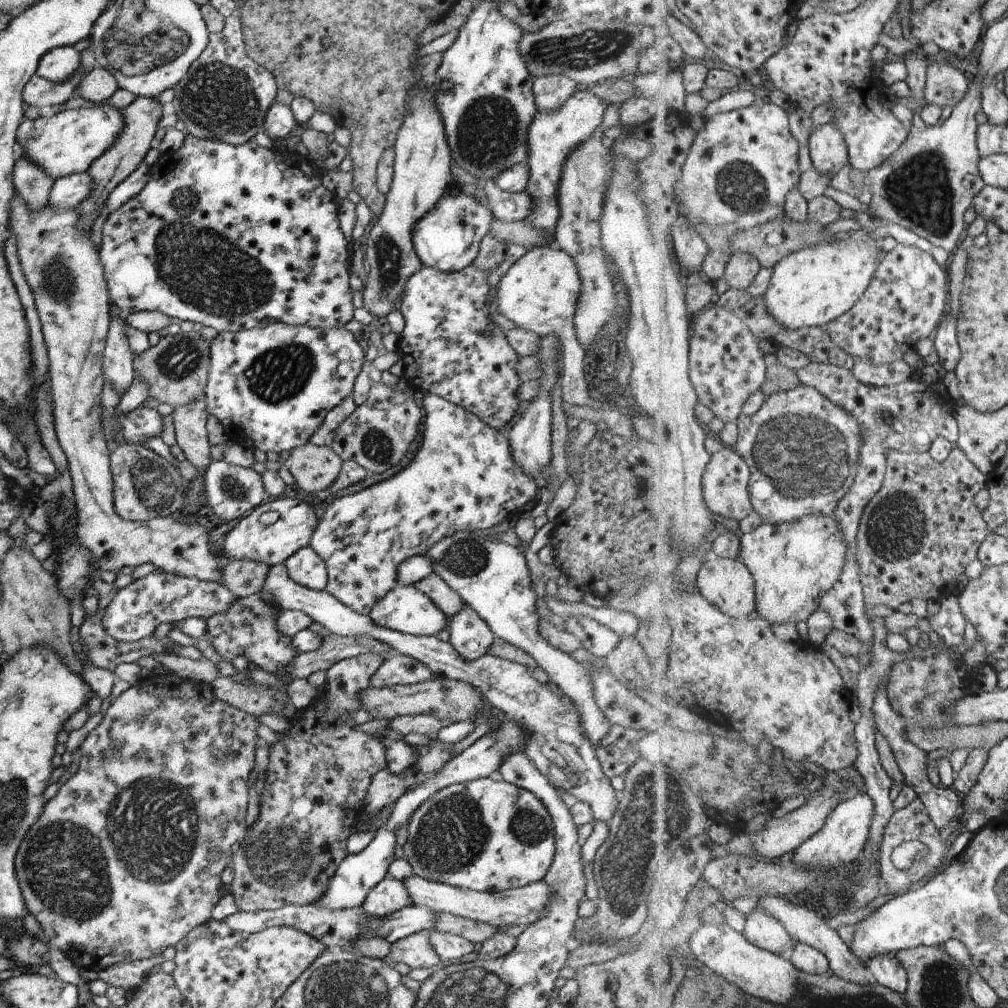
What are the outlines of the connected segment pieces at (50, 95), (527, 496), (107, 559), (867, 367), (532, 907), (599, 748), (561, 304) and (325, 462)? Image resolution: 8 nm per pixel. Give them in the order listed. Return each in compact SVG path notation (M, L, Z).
M82 66L69 79L62 83L52 83L36 74L23 85L21 98L25 104L36 106L61 105L71 97L71 92L79 82L79 75L83 72Z
M424 393L423 441L411 463L393 477L360 492L333 500L309 539L308 546L324 562L324 590L343 606L360 615L368 615L371 607L397 586L398 566L415 555L423 555L427 547L457 531L484 532L505 517L515 516L515 509L527 504L537 494L539 483L522 474L510 453L506 432L489 428L477 416L441 398Z
M14 192L14 197L10 202L10 219L8 220L8 236L10 233L15 234L17 240L17 258L19 264L21 265L21 270L25 276L27 284L31 287L31 292L33 294L34 305L40 320L40 328L42 332L42 338L44 340L44 345L46 348L46 355L48 360L48 372L51 381L50 393L52 398L52 422L54 426L55 436L57 442L65 454L67 461L68 470L71 471L71 484L72 492L74 498L74 506L76 509L76 518L78 520L78 525L76 526L74 536L77 542L81 543L83 547L89 549L95 561L97 561L97 566L99 570L109 570L117 575L119 568L123 566L136 566L149 564L155 569L159 568L164 573L171 573L182 577L195 577L200 581L213 581L216 583L220 582L220 570L224 565L224 562L220 555L214 555L209 552L207 548L207 538L208 530L203 528L197 523L197 520L187 520L183 517L173 514L167 515L166 517L155 517L154 519L149 519L148 521L126 521L120 516L115 514L112 505L112 474L110 473L109 466L109 453L110 451L106 447L106 440L104 439L104 432L102 431L102 416L104 415L105 409L101 407L99 402L99 394L101 394L101 388L103 388L103 378L102 374L102 350L105 346L106 336L108 333L108 326L110 323L111 316L109 314L110 310L110 298L107 292L107 285L103 276L103 269L99 260L98 252L95 251L91 242L89 242L89 229L83 231L82 229L76 228L76 220L78 219L78 213L75 209L63 209L63 210L53 210L53 208L48 205L44 207L42 211L38 213L31 213L25 206L23 200L20 196Z
M857 360L853 372L860 381L874 387L899 385L916 375L915 370L904 361L888 365L876 365L869 361Z
M412 875L403 879L411 904L423 906L433 912L450 913L458 917L465 917L480 923L493 925L497 930L504 930L506 926L529 926L544 913L552 890L544 880L526 884L525 886L507 889L506 891L470 891L461 887L452 887L443 883L436 883Z
M610 725L608 733L594 748L600 769L608 778L623 775L626 770L639 758L634 751L634 740L641 739L647 734L644 730L626 729L617 725Z
M552 244L531 247L515 261L499 279L499 288L493 297L499 314L516 324L519 329L530 330L540 337L554 335L563 346L561 376L561 396L565 404L571 406L593 404L583 381L581 360L585 350L576 339L574 312L580 291L580 278L574 260L563 249L553 248Z
M305 443L288 453L287 467L294 484L305 492L327 489L339 474L342 460L331 447Z

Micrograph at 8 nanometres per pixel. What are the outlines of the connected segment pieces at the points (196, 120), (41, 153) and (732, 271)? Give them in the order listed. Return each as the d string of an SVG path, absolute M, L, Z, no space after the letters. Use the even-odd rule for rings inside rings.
M232 15L224 18L223 28L219 32L208 33L205 48L191 63L183 78L174 84L173 90L172 105L176 117L183 122L185 134L228 145L242 145L252 140L261 130L265 111L275 101L278 91L273 75L246 55L240 17Z
M107 102L96 108L65 109L49 118L23 118L16 130L17 152L53 180L73 173L85 173L91 161L111 146L122 124L121 110L113 109Z
M752 254L732 255L724 279L730 290L747 291L762 267L759 259Z

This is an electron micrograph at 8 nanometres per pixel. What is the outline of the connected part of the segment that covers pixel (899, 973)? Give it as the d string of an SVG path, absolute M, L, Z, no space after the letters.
M893 955L876 958L869 968L879 984L904 993L905 1000L907 1000L910 978L907 969L901 966L899 961L893 958Z

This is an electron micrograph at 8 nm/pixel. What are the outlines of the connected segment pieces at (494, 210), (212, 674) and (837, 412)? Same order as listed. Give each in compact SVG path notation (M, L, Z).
M493 180L482 183L489 200L492 216L502 221L513 222L525 219L534 204L527 191L508 193L499 189Z
M173 653L151 654L151 657L183 679L210 684L217 676L215 664L204 657L201 660L190 660L187 657L176 656Z
M801 383L795 388L783 391L767 397L766 403L756 415L749 416L742 414L738 420L739 440L735 445L735 452L739 453L750 465L750 497L754 504L754 510L757 511L765 523L772 525L780 525L783 523L797 523L798 520L808 517L809 515L824 514L826 517L835 518L839 503L842 502L851 487L855 486L856 476L858 474L858 466L860 465L860 448L864 444L862 436L862 426L858 421L858 417L854 417L849 411L835 404L830 398L827 398L818 388Z

